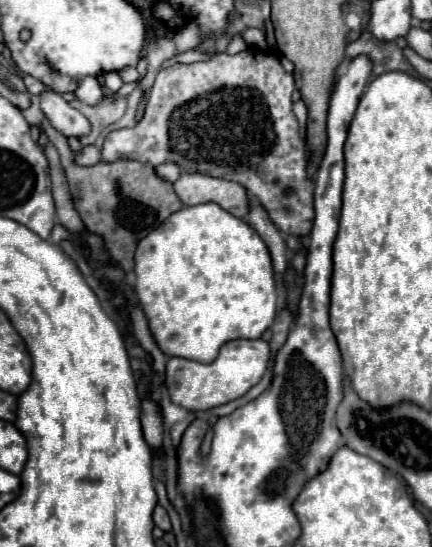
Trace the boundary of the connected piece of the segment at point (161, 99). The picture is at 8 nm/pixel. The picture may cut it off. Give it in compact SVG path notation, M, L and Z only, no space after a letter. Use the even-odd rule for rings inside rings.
M247 47L237 55L213 53L207 61L171 65L159 71L155 85L149 93L143 119L133 129L111 131L105 137L101 149L103 163L135 159L141 163L161 165L165 161L173 161L185 173L203 173L211 177L237 181L257 203L261 203L267 209L271 221L285 235L309 237L315 219L315 185L307 179L305 141L301 139L297 117L291 111L291 93L293 75L283 69L279 55L257 51L253 47Z

